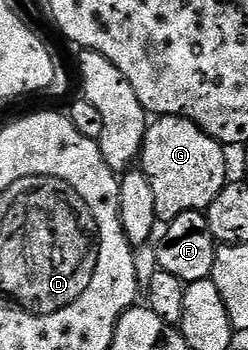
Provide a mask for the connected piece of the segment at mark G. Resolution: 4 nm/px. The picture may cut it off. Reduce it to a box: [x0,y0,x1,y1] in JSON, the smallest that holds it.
[140,115,228,224]

